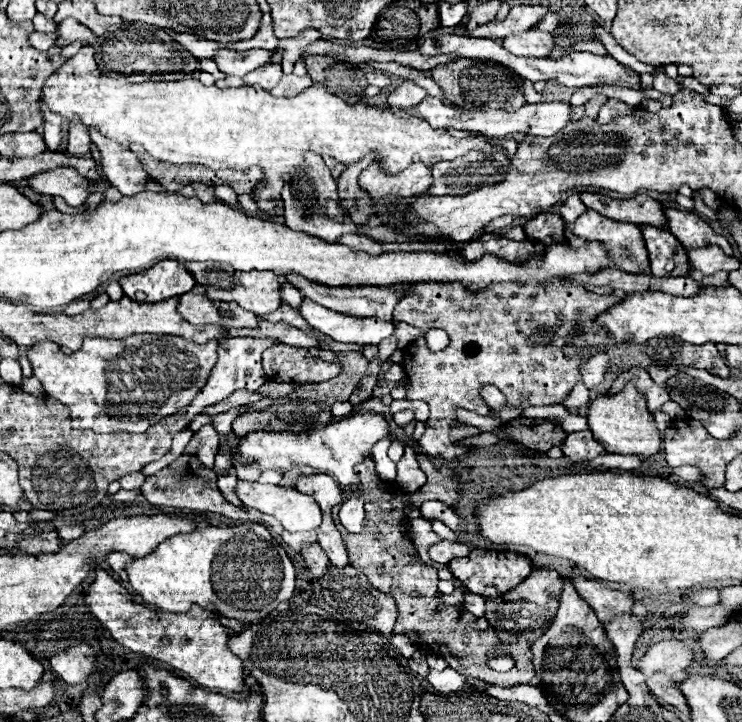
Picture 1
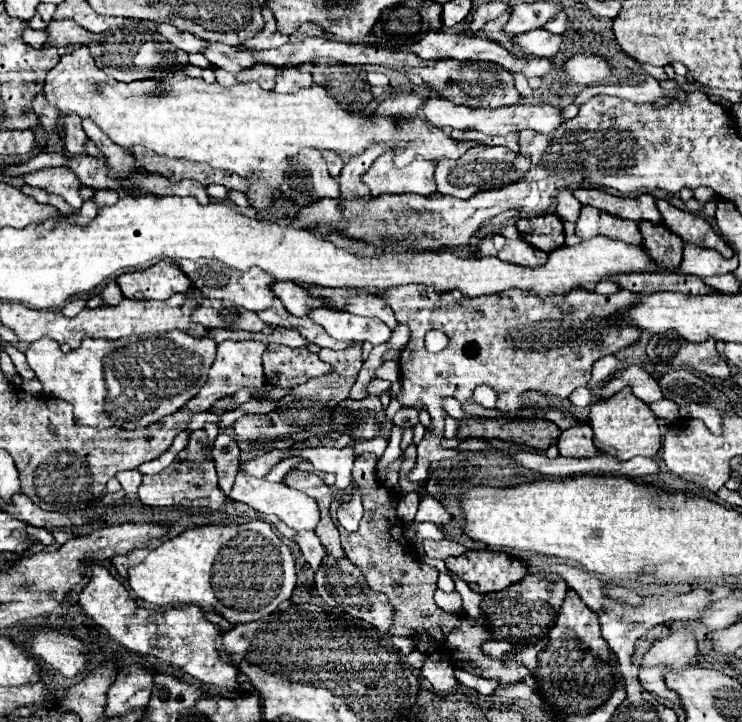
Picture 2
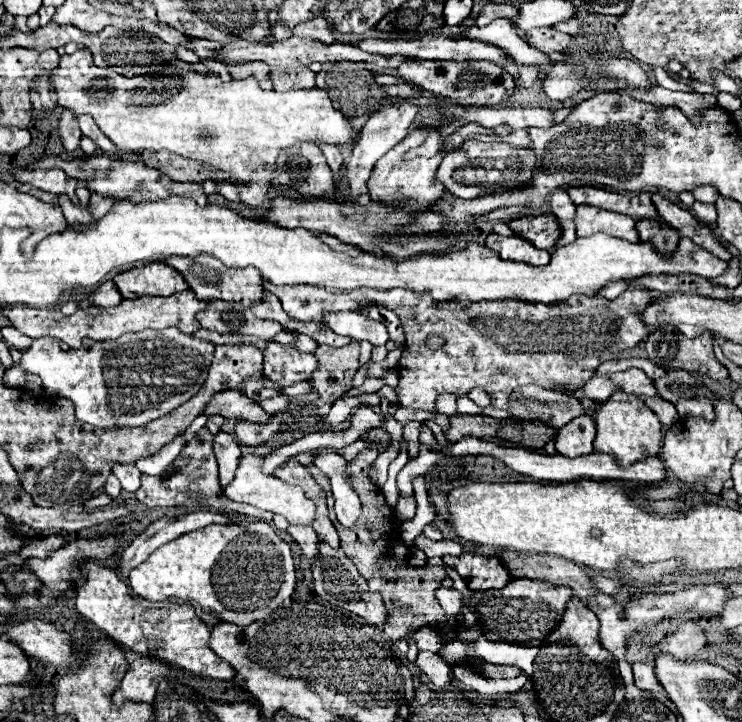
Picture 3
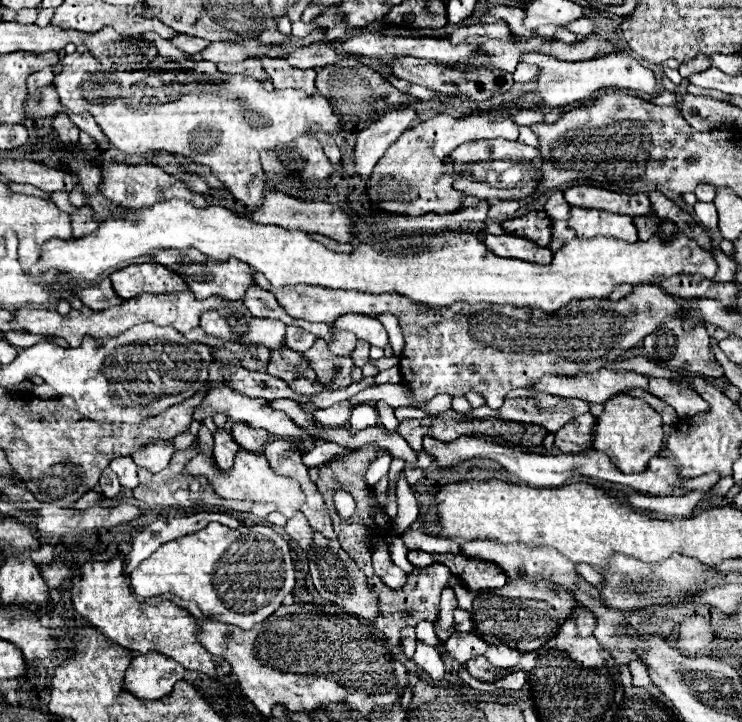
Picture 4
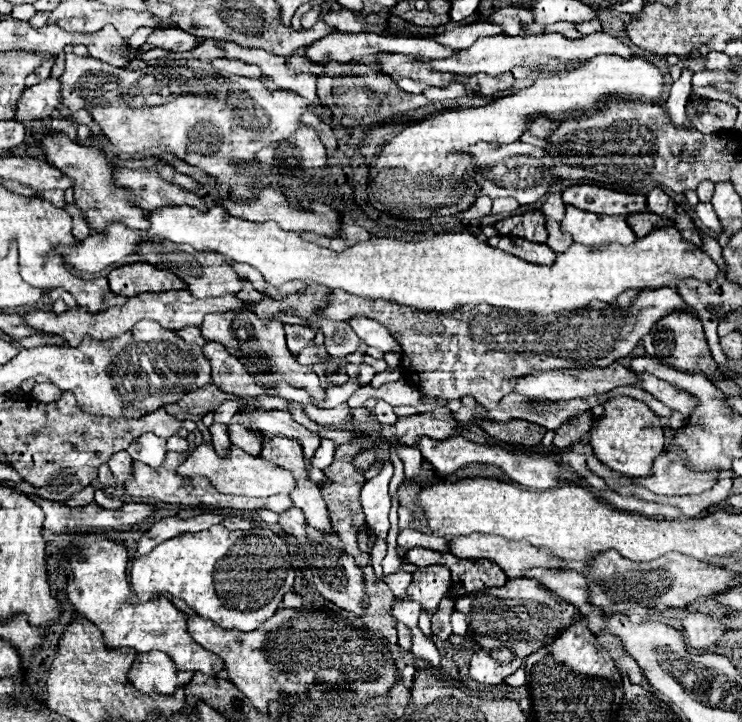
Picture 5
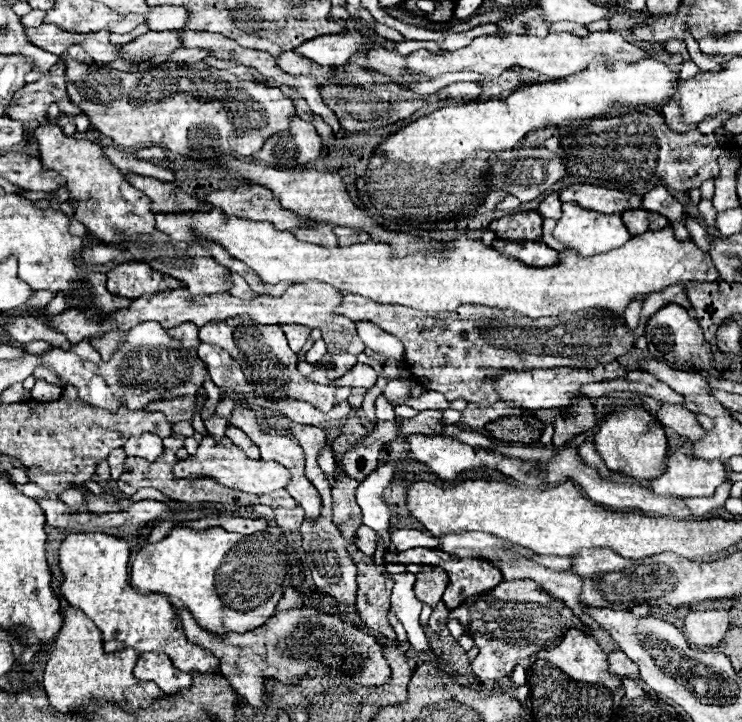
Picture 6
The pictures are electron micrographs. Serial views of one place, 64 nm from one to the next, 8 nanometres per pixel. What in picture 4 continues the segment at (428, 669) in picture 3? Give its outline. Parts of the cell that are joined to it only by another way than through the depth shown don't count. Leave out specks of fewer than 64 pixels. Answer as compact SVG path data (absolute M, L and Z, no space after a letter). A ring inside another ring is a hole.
M416 644L416 654L412 658L420 670L424 670L436 684L444 680L444 662L440 658L440 652L426 644Z

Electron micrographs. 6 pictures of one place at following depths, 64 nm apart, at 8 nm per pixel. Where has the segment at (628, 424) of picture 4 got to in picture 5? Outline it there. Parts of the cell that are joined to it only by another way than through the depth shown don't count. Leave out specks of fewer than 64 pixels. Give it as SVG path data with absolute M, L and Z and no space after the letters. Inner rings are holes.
M628 396L610 398L604 404L604 416L590 430L590 444L594 454L610 470L616 470L624 476L648 476L656 456L664 452L664 424L648 404Z

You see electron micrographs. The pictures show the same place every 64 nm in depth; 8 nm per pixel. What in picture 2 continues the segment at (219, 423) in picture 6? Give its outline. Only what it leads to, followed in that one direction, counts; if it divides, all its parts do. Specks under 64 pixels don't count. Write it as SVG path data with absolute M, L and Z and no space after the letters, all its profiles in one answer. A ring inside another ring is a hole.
M218 434L216 442L214 442L214 464L216 464L216 472L218 472L218 484L220 490L230 498L230 490L234 486L234 478L238 474L238 464L240 464L240 448L238 444L226 436L226 434Z

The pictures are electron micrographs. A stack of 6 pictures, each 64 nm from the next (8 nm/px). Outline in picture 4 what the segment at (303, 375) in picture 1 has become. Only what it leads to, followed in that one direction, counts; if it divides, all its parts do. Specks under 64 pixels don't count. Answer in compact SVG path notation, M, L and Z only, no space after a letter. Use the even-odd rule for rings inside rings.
M286 344L278 352L272 350L270 362L266 364L266 372L284 382L292 382L292 380L300 378L300 372L304 372L306 368L310 368L308 360L300 352L290 350Z

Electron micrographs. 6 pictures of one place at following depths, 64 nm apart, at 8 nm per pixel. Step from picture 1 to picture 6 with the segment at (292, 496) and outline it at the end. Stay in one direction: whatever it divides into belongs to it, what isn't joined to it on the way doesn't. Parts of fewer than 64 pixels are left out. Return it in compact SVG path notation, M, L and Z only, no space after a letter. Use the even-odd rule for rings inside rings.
M204 436L196 454L178 462L174 466L174 476L176 478L188 478L188 476L208 476L218 480L218 484L238 490L238 492L248 492L248 494L270 494L274 490L282 490L290 482L288 470L276 462L264 462L264 460L252 460L248 458L238 446L234 446L228 438L222 440L222 444L216 444L212 436Z

